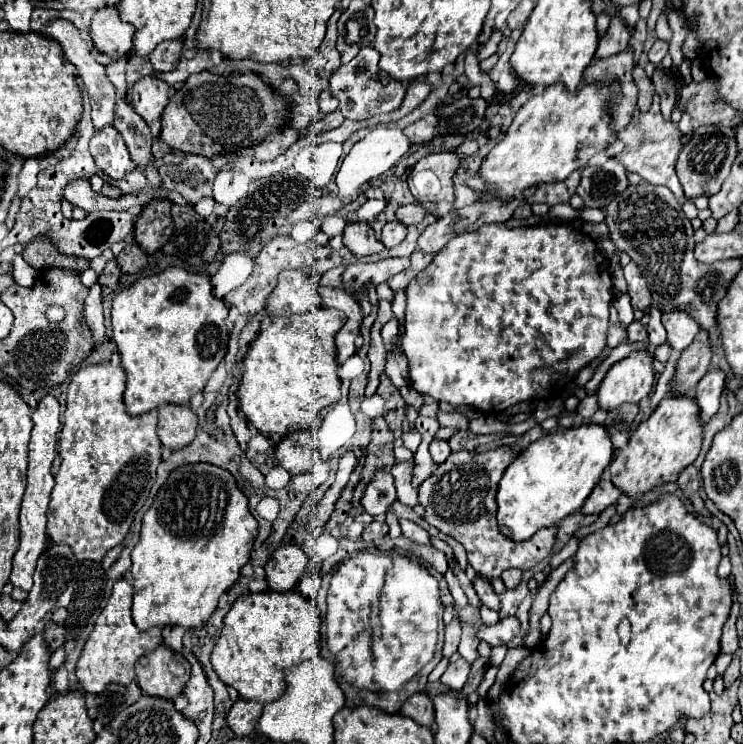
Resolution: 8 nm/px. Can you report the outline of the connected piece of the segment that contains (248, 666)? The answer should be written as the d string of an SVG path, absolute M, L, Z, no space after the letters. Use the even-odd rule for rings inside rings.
M299 591L243 593L225 615L221 637L211 655L213 669L225 685L237 689L239 697L265 705L283 695L283 669L319 655L319 637L321 613L315 601Z

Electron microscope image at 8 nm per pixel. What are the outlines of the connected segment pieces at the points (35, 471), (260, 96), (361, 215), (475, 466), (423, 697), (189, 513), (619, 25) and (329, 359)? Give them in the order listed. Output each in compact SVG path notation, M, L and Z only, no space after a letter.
M47 395L39 407L33 411L33 433L31 433L31 443L29 443L29 467L27 467L27 489L25 489L25 497L23 497L20 514L20 537L19 549L13 557L13 573L11 573L11 583L15 587L21 587L25 591L31 589L33 585L33 571L35 571L35 563L39 559L39 555L43 553L45 545L47 545L47 533L45 533L45 525L47 525L47 505L51 501L51 491L53 491L53 475L51 475L51 463L55 459L55 445L57 445L57 431L59 431L59 413L61 407L57 403L57 399L53 395Z
M197 73L191 75L185 85L181 85L175 95L169 99L167 107L163 109L161 115L161 135L159 139L167 143L171 149L189 153L189 155L203 155L203 157L213 157L215 153L237 153L239 149L255 147L259 145L265 137L271 133L283 129L289 117L289 107L287 101L273 91L269 85L263 83L263 79L255 73L245 73L245 75L215 75L215 73Z
M369 199L365 205L361 205L355 215L359 221L365 221L365 223L371 223L381 211L385 209L385 201L379 201L379 199Z
M497 447L473 455L469 451L457 451L451 453L447 461L441 463L435 469L435 473L419 487L419 505L427 509L427 523L459 541L467 551L469 565L475 571L485 573L487 577L499 577L503 571L513 567L521 571L535 567L539 561L551 555L557 533L557 527L539 529L539 533L535 533L529 541L523 543L513 543L511 539L499 533L499 525L495 519L497 513L495 495L499 479L503 477L511 461L513 461L511 447Z
M417 693L405 701L405 705L401 707L401 715L411 717L415 723L419 723L423 727L431 727L435 721L433 701L429 699L427 693Z
M195 463L177 467L165 485L159 489L151 509L143 517L141 537L131 551L133 573L133 621L141 631L149 627L181 625L185 629L199 629L217 609L219 597L235 585L241 567L249 561L253 539L257 537L257 521L251 517L247 497L237 487L235 477L209 463Z
M613 17L607 33L599 39L599 49L597 49L595 57L605 59L605 57L611 57L615 53L621 53L623 49L627 49L629 39L631 39L631 29L621 19Z
M315 309L303 315L277 317L271 321L269 329L263 329L251 343L249 353L243 359L243 377L237 389L239 409L251 425L261 433L287 435L297 429L317 429L321 425L319 411L341 399L341 381L337 377L335 359L335 335L345 325L345 315L337 309Z

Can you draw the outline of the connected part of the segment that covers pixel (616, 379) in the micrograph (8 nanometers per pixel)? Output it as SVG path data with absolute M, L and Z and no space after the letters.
M633 351L627 359L615 363L599 385L599 409L611 411L623 403L639 403L653 387L653 355L649 351Z

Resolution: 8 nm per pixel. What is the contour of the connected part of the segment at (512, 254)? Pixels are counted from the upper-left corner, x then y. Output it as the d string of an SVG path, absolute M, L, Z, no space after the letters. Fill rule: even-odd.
M549 223L533 227L507 227L507 225L481 225L473 233L451 239L415 279L411 279L405 307L405 333L401 351L409 361L411 387L419 393L433 397L435 401L447 401L451 405L467 405L485 413L501 413L507 407L527 399L547 399L555 395L567 381L571 381L583 367L587 367L605 349L605 337L609 329L609 307L613 301L613 279L605 257L599 253L597 243L591 235L575 229L567 223Z

